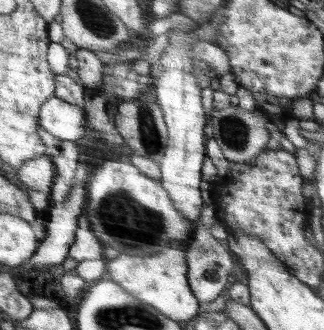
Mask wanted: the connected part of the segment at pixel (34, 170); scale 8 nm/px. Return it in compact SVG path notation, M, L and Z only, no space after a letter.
M41 156L29 160L17 171L18 176L29 188L39 190L50 196L56 182L56 164L52 157Z

